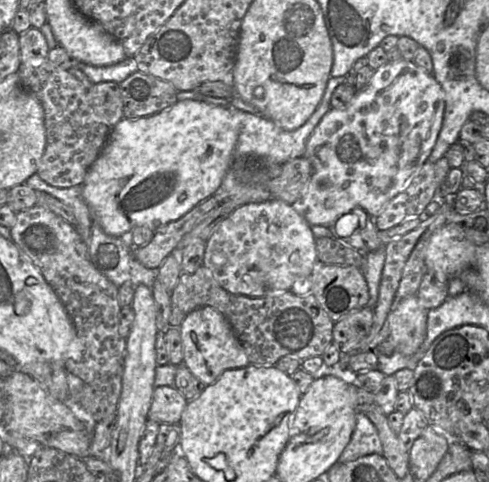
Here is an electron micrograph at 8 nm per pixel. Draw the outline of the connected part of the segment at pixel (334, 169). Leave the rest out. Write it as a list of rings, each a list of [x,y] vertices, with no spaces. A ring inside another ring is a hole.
[[[401,59],[396,62],[387,62],[383,66],[379,67],[375,71],[368,86],[361,91],[357,91],[345,109],[330,108],[330,110],[315,127],[307,141],[304,155],[310,160],[313,166],[313,171],[308,186],[297,203],[297,207],[300,209],[301,214],[307,223],[310,226],[333,226],[339,218],[346,214],[350,214],[357,206],[362,207],[375,218],[379,216],[389,201],[406,188],[414,174],[427,161],[441,130],[444,111],[445,96],[443,89],[433,74],[428,73],[424,68],[416,65],[414,61]]]

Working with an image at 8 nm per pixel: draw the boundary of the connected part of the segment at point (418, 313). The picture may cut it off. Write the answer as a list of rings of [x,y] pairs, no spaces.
[[[416,294],[404,298],[389,317],[389,337],[404,356],[414,355],[422,345],[427,328],[428,310],[418,301]]]

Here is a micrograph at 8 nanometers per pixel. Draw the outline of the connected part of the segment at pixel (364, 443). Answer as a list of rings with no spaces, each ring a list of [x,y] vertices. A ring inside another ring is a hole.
[[[357,412],[355,429],[338,463],[346,463],[370,454],[382,455],[382,453],[383,447],[375,425],[364,412]]]

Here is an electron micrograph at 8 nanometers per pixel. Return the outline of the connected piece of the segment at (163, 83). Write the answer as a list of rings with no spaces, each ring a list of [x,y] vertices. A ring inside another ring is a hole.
[[[140,71],[119,85],[123,96],[123,115],[127,119],[154,115],[178,101],[178,91],[170,82]]]

